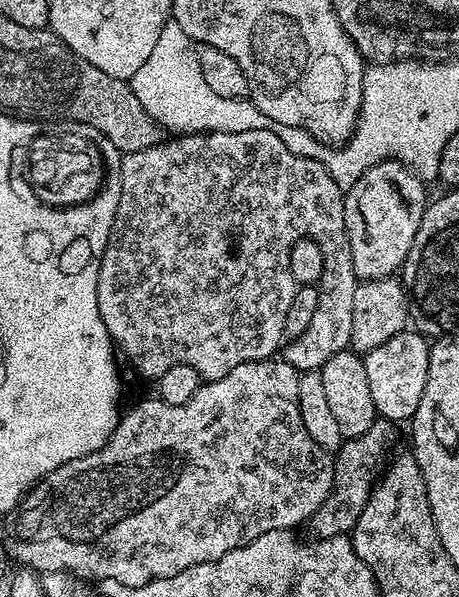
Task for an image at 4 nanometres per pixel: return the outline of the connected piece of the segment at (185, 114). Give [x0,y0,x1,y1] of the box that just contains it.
[130,17,276,133]

